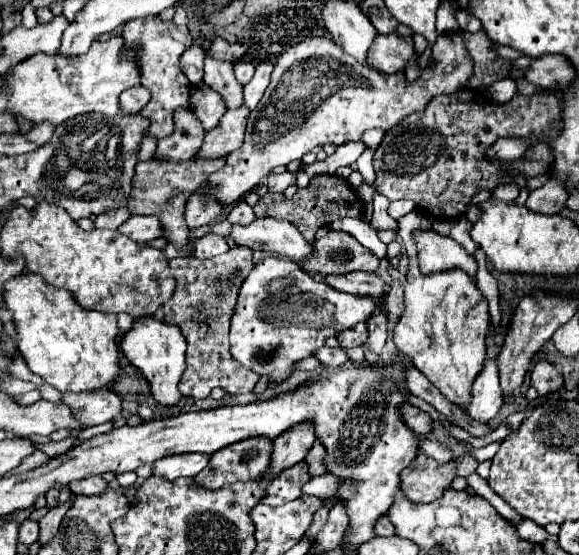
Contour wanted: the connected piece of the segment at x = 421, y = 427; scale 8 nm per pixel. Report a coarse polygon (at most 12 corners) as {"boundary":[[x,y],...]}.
{"boundary":[[401,405],[399,413],[409,431],[425,435],[431,417],[413,405]]}

